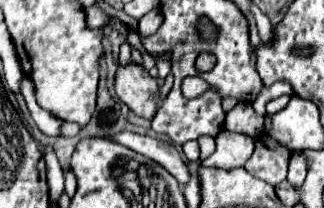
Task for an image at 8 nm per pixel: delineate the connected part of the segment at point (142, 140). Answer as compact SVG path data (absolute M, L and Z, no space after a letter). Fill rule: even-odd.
M116 133L112 135L112 139L124 147L130 147L132 151L160 163L164 169L168 169L180 185L186 185L190 181L190 173L186 163L180 159L180 153L166 141L160 141L156 137L148 137L148 135L140 135L140 133Z

